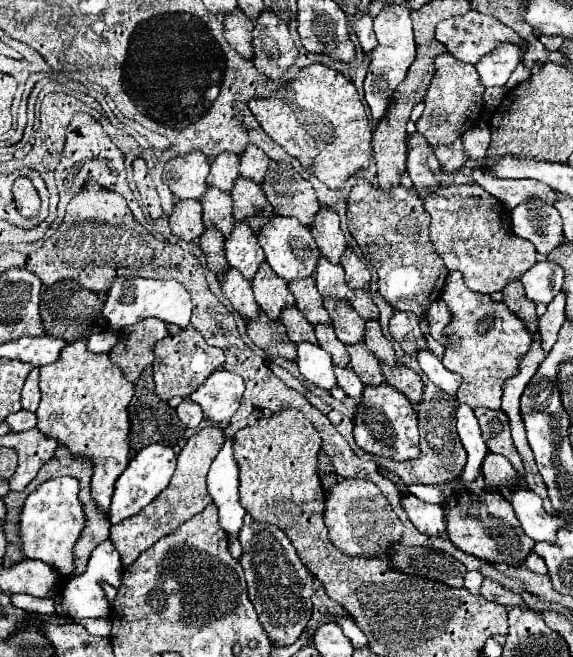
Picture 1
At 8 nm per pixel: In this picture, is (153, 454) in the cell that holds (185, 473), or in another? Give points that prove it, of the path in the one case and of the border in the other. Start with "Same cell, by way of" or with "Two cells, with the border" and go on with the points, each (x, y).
Two cells, with the border (114, 524), (121, 523), (124, 519), (133, 517), (136, 513), (142, 511), (144, 507), (147, 507), (168, 487), (177, 465), (177, 456)

